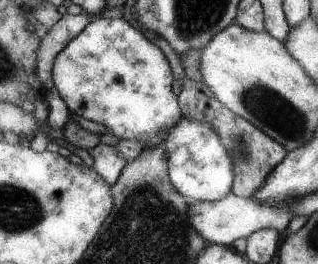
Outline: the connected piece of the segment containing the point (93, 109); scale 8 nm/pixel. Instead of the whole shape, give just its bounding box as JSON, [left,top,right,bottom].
[51,18,182,149]

